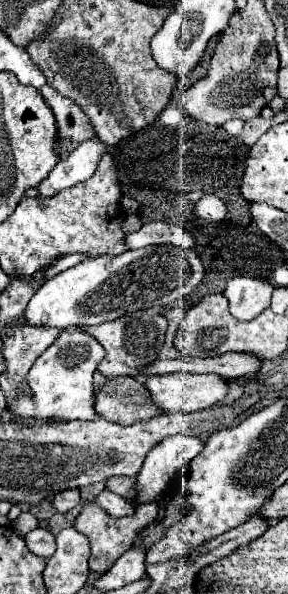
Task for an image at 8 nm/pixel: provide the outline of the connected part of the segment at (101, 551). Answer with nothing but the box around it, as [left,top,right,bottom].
[75,499,159,573]

